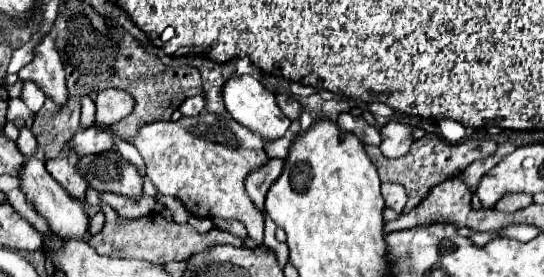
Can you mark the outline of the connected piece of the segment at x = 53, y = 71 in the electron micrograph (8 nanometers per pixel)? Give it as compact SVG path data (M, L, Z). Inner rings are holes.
M50 35L42 37L42 41L34 49L32 63L22 67L18 77L34 81L58 105L66 103L68 91L64 81L64 67L62 67L58 51L54 49L54 39Z

